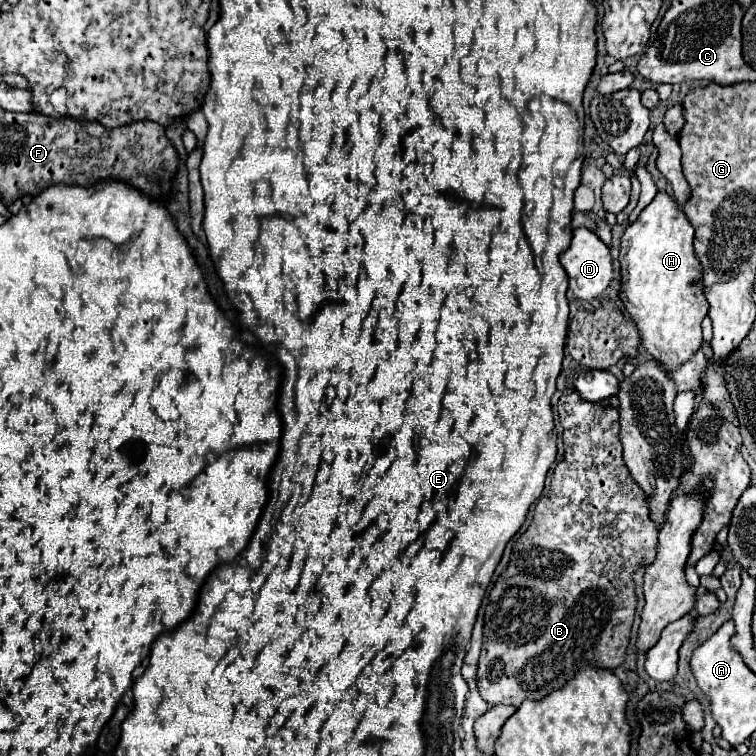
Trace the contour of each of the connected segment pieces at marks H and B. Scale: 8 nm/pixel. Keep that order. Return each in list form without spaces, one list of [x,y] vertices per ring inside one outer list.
[[[659,192],[655,200],[639,214],[639,218],[627,226],[627,230],[621,236],[619,262],[621,262],[619,298],[623,300],[625,310],[629,312],[631,320],[635,322],[639,330],[641,346],[659,362],[659,366],[663,366],[667,374],[673,374],[681,364],[685,364],[701,348],[701,342],[703,342],[701,320],[707,314],[709,306],[703,294],[701,266],[693,252],[693,226],[689,224],[683,210],[675,204],[671,196],[667,196],[665,192]]]
[[[567,388],[559,398],[557,412],[559,412],[559,422],[563,426],[565,456],[557,464],[557,468],[553,470],[551,488],[549,488],[549,492],[545,496],[539,498],[537,506],[535,506],[535,516],[533,516],[529,528],[515,540],[509,566],[503,572],[505,588],[503,588],[501,600],[487,606],[487,610],[485,610],[485,630],[483,630],[485,660],[479,660],[479,666],[477,666],[477,688],[479,688],[481,696],[491,706],[495,706],[495,704],[519,706],[525,698],[541,700],[547,694],[551,694],[553,690],[563,688],[577,674],[577,670],[581,670],[585,666],[595,666],[597,670],[613,670],[613,668],[617,668],[623,662],[623,656],[625,656],[625,648],[627,648],[629,632],[631,632],[631,624],[633,624],[633,614],[635,614],[635,604],[637,604],[631,574],[637,568],[637,564],[641,564],[641,562],[647,564],[655,556],[655,542],[657,542],[657,532],[659,530],[657,530],[655,522],[651,520],[647,494],[639,488],[639,484],[635,482],[635,478],[627,470],[627,464],[623,462],[623,450],[621,450],[621,442],[619,442],[619,420],[617,420],[619,418],[619,402],[617,402],[617,398],[613,396],[613,398],[601,400],[601,402],[587,402],[587,400],[579,398],[577,390]]]

